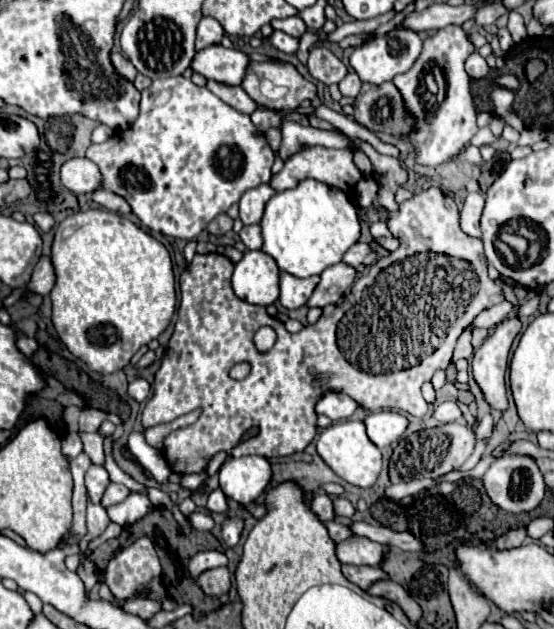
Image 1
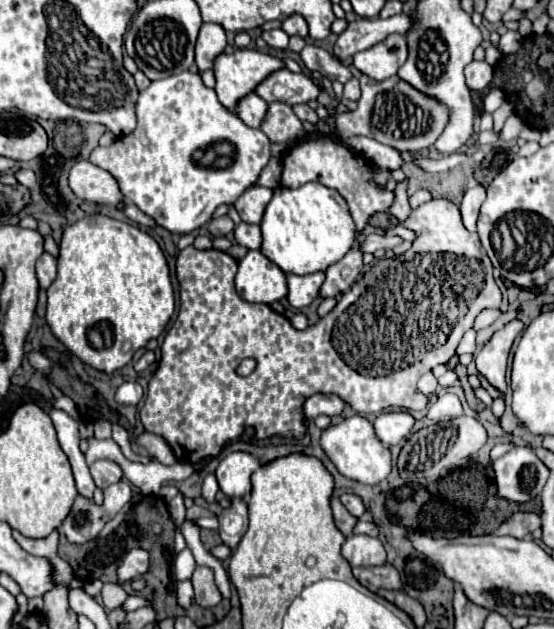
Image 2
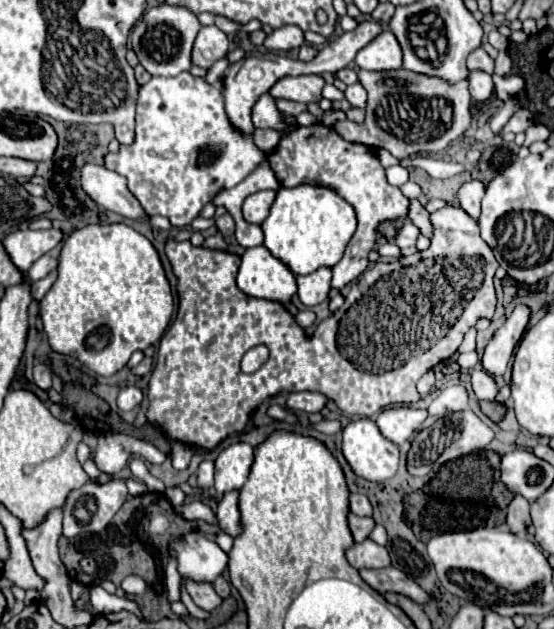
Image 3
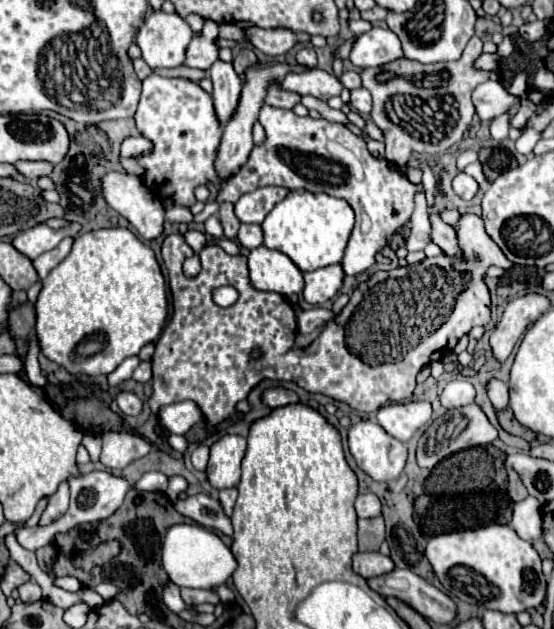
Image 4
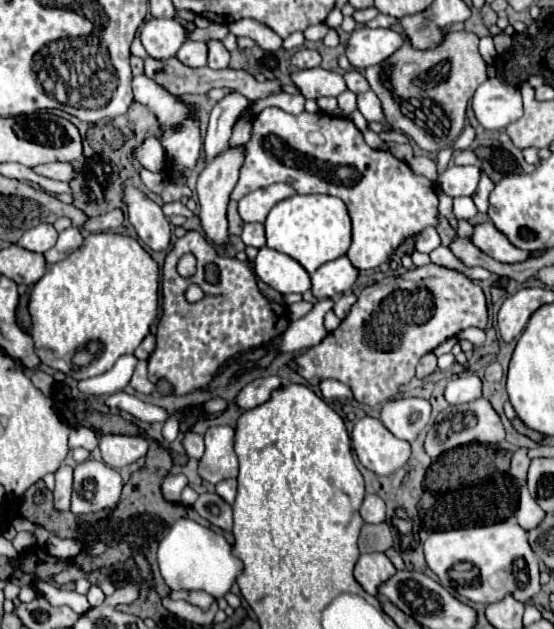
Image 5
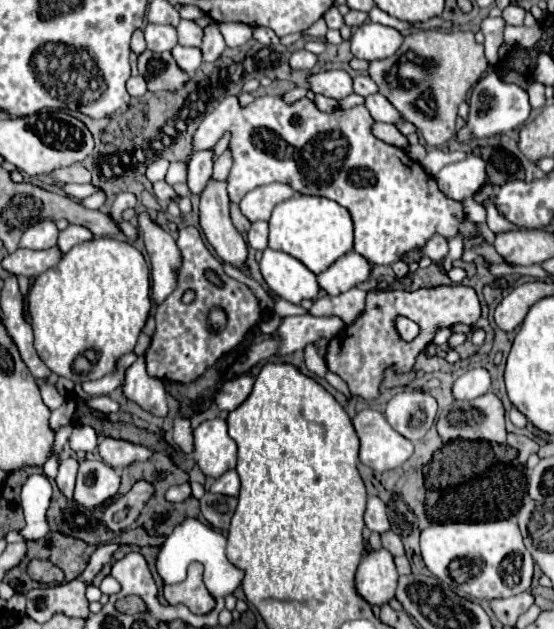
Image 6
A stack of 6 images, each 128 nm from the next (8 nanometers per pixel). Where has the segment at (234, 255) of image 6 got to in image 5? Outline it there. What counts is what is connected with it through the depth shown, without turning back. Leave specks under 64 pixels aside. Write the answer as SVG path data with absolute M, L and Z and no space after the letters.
M234 148L234 150L226 150L222 152L216 160L208 162L206 168L200 172L198 178L198 186L196 186L196 196L198 196L198 218L202 224L204 234L220 246L226 246L230 242L230 234L228 234L228 220L226 220L226 208L230 202L230 194L236 186L238 180L238 172L240 172L240 164L244 160L244 148Z

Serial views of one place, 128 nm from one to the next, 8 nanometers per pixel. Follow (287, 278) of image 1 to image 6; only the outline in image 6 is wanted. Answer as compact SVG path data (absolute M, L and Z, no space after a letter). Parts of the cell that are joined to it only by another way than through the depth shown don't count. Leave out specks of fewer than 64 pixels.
M348 252L328 270L318 274L318 284L326 294L336 296L366 282L370 274L372 274L372 264L358 252Z

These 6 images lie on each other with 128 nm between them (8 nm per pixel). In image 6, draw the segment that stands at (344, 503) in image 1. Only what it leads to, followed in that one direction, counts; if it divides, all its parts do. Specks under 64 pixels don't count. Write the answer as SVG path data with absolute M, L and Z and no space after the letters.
M376 496L368 498L364 522L372 532L378 532L378 534L384 534L390 530L390 522L386 518L386 504L380 498L376 498Z

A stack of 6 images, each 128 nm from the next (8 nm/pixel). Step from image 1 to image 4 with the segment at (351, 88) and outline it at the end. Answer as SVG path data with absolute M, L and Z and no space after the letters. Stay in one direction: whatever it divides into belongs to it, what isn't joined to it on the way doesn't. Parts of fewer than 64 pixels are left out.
M356 88L352 90L352 98L350 98L350 106L354 110L358 110L364 118L370 116L370 110L372 110L372 98L370 98L370 92L366 88Z

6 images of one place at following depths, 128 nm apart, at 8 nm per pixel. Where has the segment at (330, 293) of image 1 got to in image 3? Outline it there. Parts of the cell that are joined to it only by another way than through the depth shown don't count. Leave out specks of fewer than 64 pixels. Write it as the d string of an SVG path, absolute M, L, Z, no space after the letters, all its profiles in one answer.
M270 94L260 96L260 100L254 105L252 122L256 128L274 128L282 132L282 138L276 150L266 156L280 186L292 188L300 184L310 184L310 186L332 188L338 196L342 196L348 204L354 206L356 216L358 216L358 228L352 240L348 242L342 260L332 268L334 272L332 288L338 288L338 290L344 288L368 268L370 264L368 254L376 244L378 224L408 216L408 204L410 204L408 198L400 192L400 188L388 184L384 168L380 166L378 158L368 146L344 140L332 126L324 126L324 124L312 124L312 126L292 124L290 126L284 120L284 114L276 108L274 98Z

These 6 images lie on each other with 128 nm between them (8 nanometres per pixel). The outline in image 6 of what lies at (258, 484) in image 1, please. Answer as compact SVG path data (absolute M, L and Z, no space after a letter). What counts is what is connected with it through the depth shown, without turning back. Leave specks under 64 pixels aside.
M222 418L204 420L192 430L192 438L192 456L206 476L218 478L236 466L236 442L228 436L228 426Z

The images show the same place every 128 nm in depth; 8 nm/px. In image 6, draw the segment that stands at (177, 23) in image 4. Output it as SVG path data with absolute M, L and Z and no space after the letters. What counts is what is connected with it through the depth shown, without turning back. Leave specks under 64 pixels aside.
M146 24L144 28L148 50L152 52L164 52L172 50L176 46L176 28L164 26L164 24Z

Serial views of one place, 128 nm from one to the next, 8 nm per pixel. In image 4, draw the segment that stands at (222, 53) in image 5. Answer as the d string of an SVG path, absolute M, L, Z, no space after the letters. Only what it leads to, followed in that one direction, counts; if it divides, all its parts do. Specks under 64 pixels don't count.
M216 60L210 66L210 78L214 84L212 100L214 100L216 118L222 126L226 126L228 120L232 118L232 114L236 112L242 82L240 82L238 74L234 72L232 62L222 62L222 60Z

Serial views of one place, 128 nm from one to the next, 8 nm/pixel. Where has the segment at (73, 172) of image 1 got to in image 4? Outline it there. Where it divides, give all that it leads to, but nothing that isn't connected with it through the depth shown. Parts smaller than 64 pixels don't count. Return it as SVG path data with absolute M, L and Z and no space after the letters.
M110 172L102 180L104 198L122 214L144 240L154 240L164 232L164 206L152 196L144 182L132 174Z

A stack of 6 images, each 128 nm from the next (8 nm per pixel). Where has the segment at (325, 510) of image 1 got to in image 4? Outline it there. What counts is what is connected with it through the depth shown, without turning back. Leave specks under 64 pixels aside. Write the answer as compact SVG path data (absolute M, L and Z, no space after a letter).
M384 518L372 520L358 520L358 550L360 552L378 552L380 544L384 542Z

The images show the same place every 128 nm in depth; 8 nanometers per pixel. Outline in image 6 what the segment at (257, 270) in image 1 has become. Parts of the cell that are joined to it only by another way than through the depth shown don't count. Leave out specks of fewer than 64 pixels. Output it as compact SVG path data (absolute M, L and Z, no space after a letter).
M266 248L260 260L260 270L268 288L292 304L314 300L320 294L316 274L286 252Z

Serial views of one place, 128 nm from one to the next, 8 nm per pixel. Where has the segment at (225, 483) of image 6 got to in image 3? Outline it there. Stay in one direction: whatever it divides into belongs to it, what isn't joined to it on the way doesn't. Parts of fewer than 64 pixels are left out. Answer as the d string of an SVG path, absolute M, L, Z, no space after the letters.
M238 490L226 492L216 510L220 528L224 532L228 532L230 536L238 536L238 532L240 532L240 512L238 512L236 500L238 500Z

